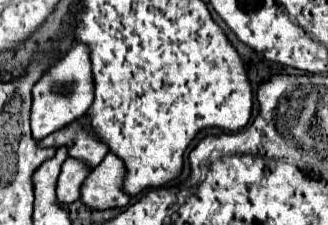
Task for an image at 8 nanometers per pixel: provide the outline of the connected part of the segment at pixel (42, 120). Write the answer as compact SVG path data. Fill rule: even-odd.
M76 43L54 67L50 67L42 79L32 89L32 135L34 139L44 139L46 135L62 129L64 125L82 117L88 107L92 105L94 91L92 91L92 67L90 67L90 51L88 45Z

